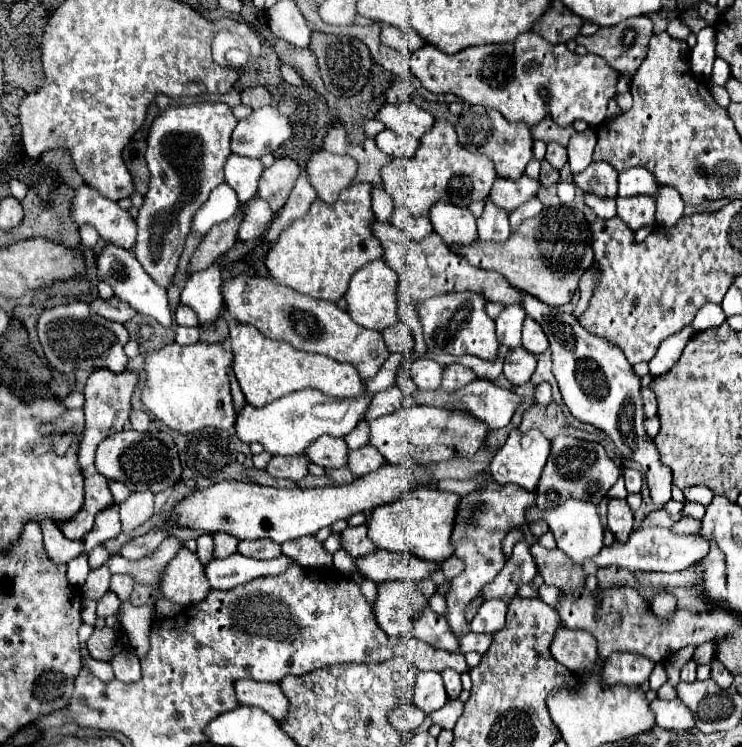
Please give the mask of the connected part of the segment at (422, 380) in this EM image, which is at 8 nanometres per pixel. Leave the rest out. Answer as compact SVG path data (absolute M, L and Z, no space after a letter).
M420 358L420 360L412 362L410 372L412 372L412 378L414 378L418 388L422 388L422 390L436 390L436 388L440 388L444 368L446 366L434 362L434 360Z

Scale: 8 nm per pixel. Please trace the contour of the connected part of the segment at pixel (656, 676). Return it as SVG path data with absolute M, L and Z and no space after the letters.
M656 663L655 667L649 677L649 682L652 682L652 690L658 690L666 682L664 664Z

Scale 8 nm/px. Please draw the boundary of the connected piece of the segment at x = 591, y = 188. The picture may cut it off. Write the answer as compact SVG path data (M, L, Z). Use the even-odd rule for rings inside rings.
M592 162L586 170L574 174L574 182L586 192L616 198L616 190L618 190L616 176L618 172L608 162Z

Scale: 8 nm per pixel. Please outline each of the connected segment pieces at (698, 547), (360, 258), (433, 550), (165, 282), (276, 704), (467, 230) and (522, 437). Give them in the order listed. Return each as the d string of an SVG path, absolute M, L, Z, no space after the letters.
M650 526L634 532L626 544L614 542L612 546L604 546L600 554L596 556L594 566L610 566L618 564L626 570L640 570L640 572L682 572L694 562L702 560L710 550L710 544L698 534L674 534L670 528L660 528L660 526Z
M354 184L338 196L334 206L316 200L308 214L290 224L268 250L266 268L270 278L312 298L340 300L348 290L352 274L368 262L382 258L382 246L370 232L370 220L374 218L370 190L370 184Z
M412 488L400 500L394 500L392 504L382 504L382 506L374 508L374 512L370 514L370 520L368 520L368 536L382 550L388 550L388 552L404 550L404 552L412 552L414 556L418 556L422 560L444 562L454 554L450 538L452 538L452 528L454 528L460 500L462 500L462 496L452 494L452 492L442 492L436 488Z
M200 102L164 110L150 128L146 162L152 178L148 194L144 196L144 206L136 218L138 240L134 254L146 274L162 288L174 284L174 274L194 214L208 200L210 192L224 182L224 162L232 154L230 136L236 122L230 106L222 102Z
M238 680L236 694L240 704L246 706L260 706L262 710L270 712L278 722L284 722L288 716L288 698L284 696L280 684L272 682L254 682L254 680Z
M440 200L430 208L428 218L446 244L470 244L478 238L476 218L468 208Z
M512 430L506 444L492 458L490 472L498 484L516 484L528 492L534 492L534 488L540 480L542 468L548 460L548 454L550 454L550 440L544 434L536 434L536 432L522 434L520 430Z

